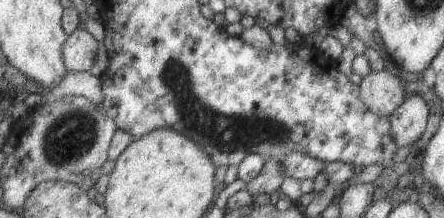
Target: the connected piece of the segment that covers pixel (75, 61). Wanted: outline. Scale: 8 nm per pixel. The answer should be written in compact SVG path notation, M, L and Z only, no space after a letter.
M77 27L66 35L61 47L61 56L67 71L89 72L97 52L97 41L85 29Z

